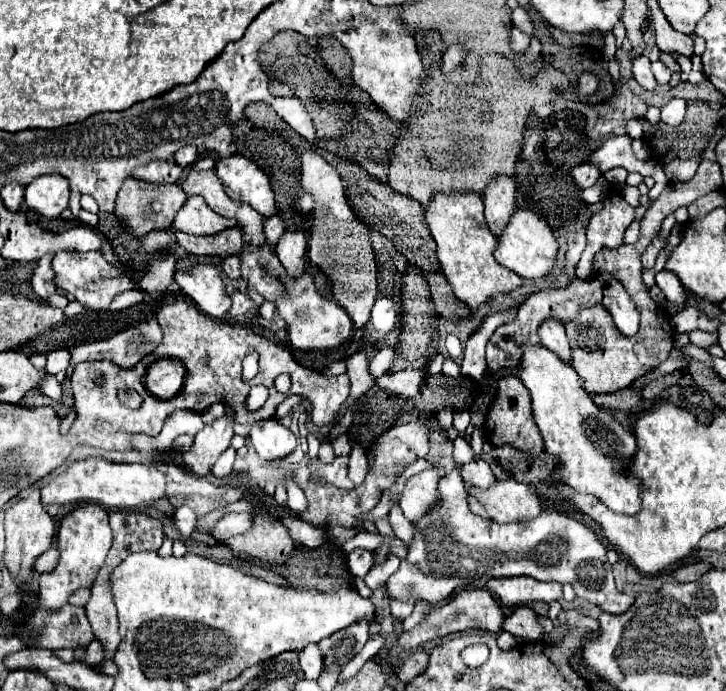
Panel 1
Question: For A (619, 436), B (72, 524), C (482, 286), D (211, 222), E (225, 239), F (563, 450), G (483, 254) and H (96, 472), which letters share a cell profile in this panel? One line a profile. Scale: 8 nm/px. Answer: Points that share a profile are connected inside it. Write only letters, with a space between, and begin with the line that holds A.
A F
B
C G
D
E
H

